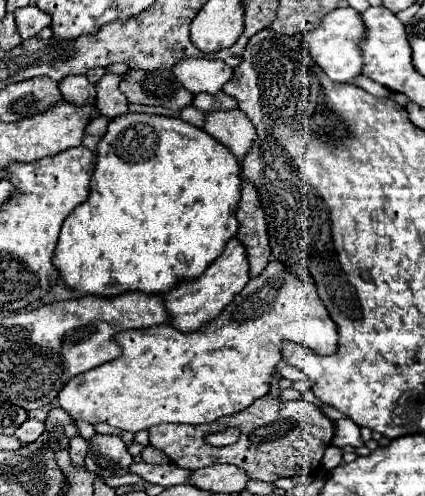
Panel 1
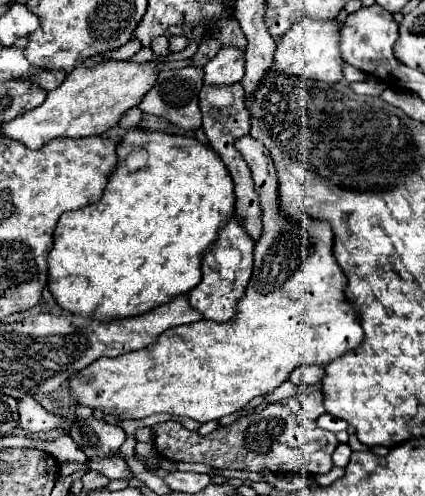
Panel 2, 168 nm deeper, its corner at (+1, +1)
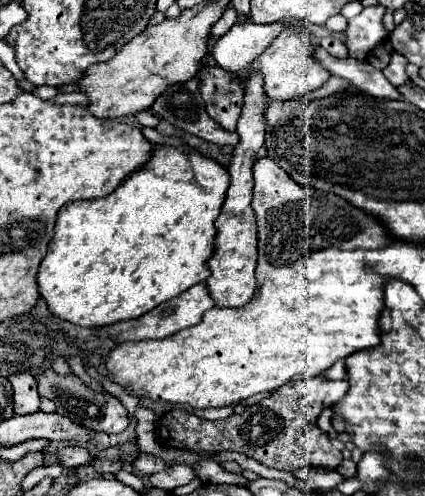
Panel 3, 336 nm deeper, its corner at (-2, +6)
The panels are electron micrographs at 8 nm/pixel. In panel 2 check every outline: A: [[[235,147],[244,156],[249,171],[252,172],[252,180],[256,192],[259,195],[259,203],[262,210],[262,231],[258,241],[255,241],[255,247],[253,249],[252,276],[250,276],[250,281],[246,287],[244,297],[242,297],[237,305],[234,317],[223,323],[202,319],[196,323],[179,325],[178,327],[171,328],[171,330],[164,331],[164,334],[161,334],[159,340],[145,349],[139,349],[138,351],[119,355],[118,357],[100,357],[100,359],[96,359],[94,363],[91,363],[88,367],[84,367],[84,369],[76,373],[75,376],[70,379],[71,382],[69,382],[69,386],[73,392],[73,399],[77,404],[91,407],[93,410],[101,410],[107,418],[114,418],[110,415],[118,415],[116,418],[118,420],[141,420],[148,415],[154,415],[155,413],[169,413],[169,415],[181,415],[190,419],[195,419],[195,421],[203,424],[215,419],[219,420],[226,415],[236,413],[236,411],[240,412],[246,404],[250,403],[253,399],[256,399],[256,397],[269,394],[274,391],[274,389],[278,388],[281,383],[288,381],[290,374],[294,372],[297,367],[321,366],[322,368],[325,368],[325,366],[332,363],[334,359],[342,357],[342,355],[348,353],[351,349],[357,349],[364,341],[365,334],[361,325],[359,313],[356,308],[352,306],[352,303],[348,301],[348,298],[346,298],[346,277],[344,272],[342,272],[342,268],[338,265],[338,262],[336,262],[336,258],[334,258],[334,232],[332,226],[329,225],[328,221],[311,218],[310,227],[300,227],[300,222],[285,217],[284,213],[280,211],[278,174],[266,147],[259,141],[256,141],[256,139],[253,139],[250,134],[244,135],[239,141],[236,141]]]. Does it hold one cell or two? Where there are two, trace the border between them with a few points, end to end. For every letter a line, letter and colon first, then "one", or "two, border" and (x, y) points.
A: one

